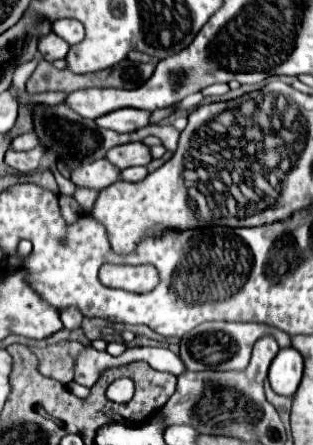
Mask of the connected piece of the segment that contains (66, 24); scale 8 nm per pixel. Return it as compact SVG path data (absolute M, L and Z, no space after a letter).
M59 19L51 25L53 33L59 35L63 41L67 41L71 47L81 43L85 37L85 29L77 19Z

